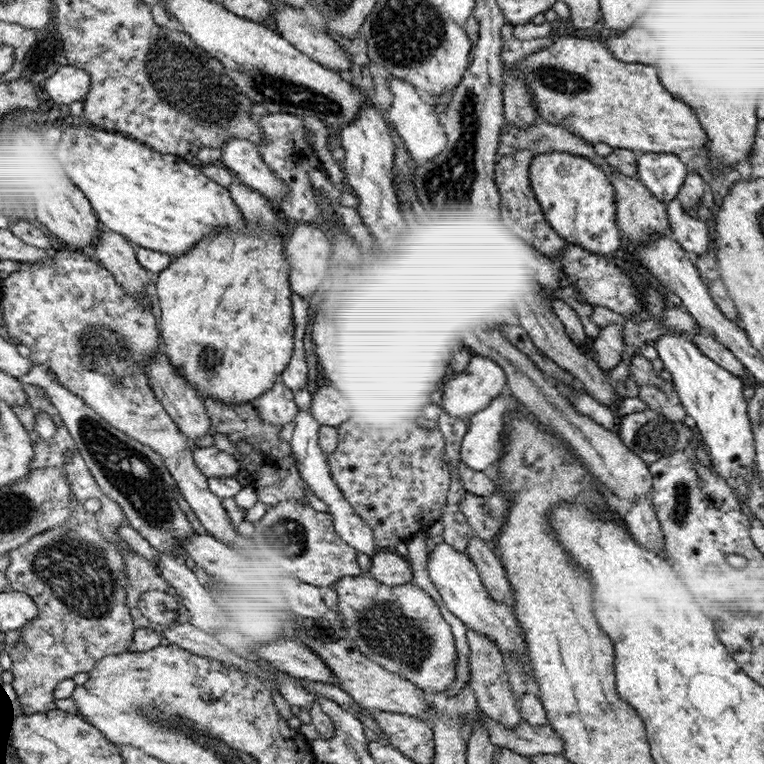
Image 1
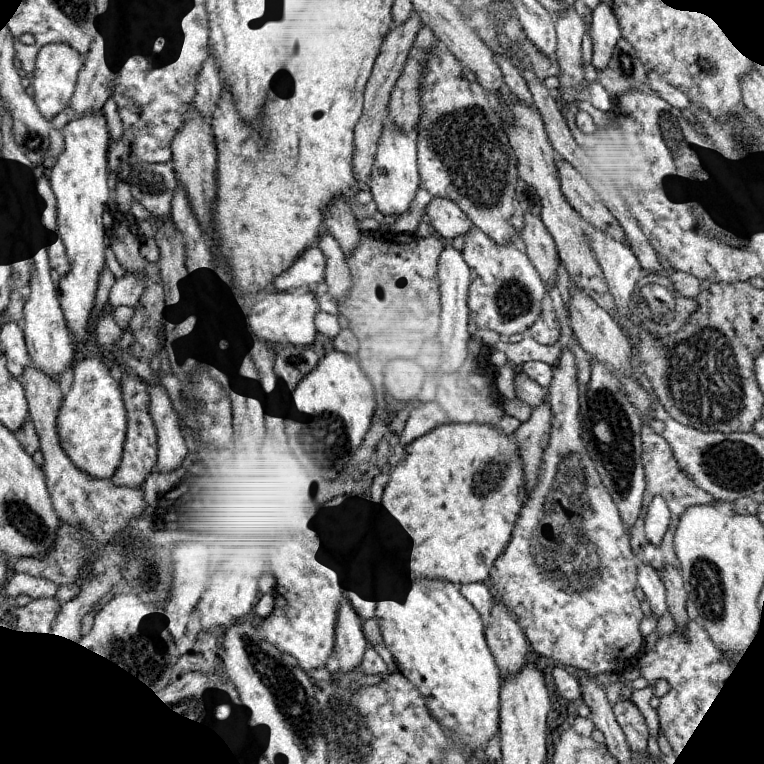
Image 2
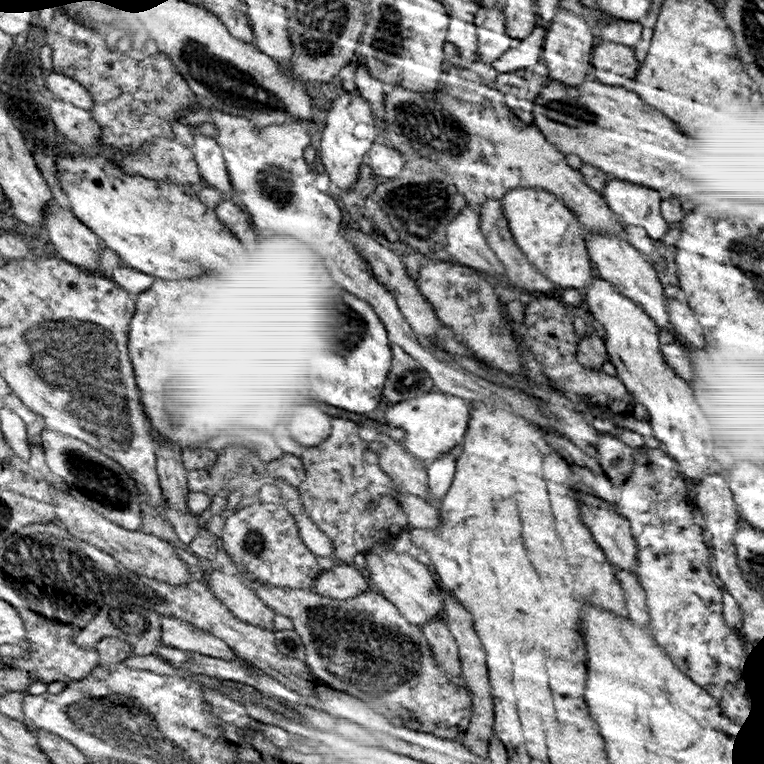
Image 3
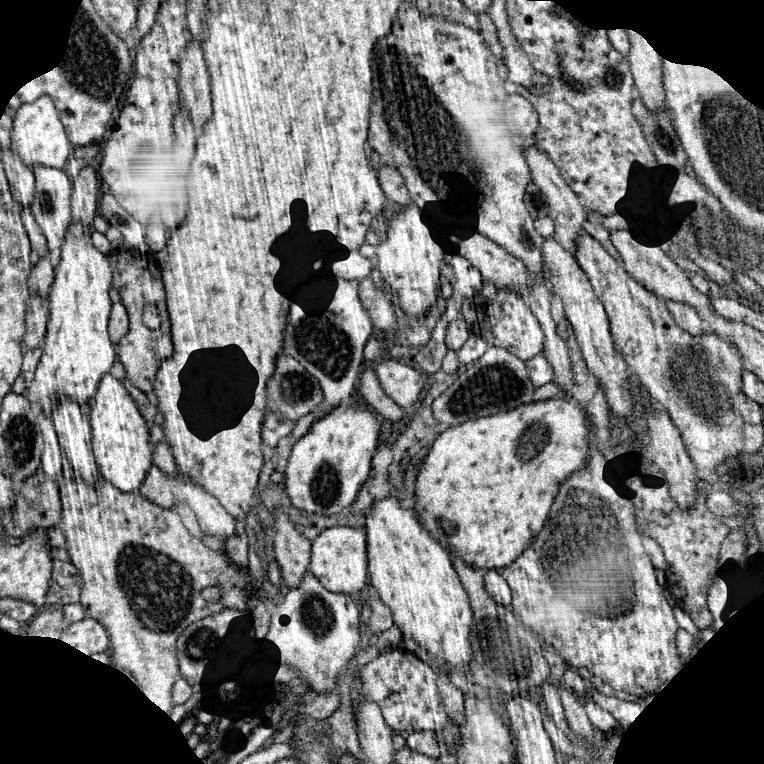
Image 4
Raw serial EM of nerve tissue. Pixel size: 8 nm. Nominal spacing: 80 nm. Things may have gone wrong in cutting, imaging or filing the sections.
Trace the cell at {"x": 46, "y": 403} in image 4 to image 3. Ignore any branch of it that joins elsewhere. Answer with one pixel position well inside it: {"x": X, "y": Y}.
{"x": 684, "y": 430}

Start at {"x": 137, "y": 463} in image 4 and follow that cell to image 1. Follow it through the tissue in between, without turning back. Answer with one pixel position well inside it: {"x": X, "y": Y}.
{"x": 579, "y": 201}

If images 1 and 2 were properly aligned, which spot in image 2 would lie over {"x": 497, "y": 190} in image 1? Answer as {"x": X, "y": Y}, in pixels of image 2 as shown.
{"x": 149, "y": 474}

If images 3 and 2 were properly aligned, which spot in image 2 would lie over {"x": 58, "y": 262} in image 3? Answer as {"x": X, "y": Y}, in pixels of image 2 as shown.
{"x": 533, "y": 644}

